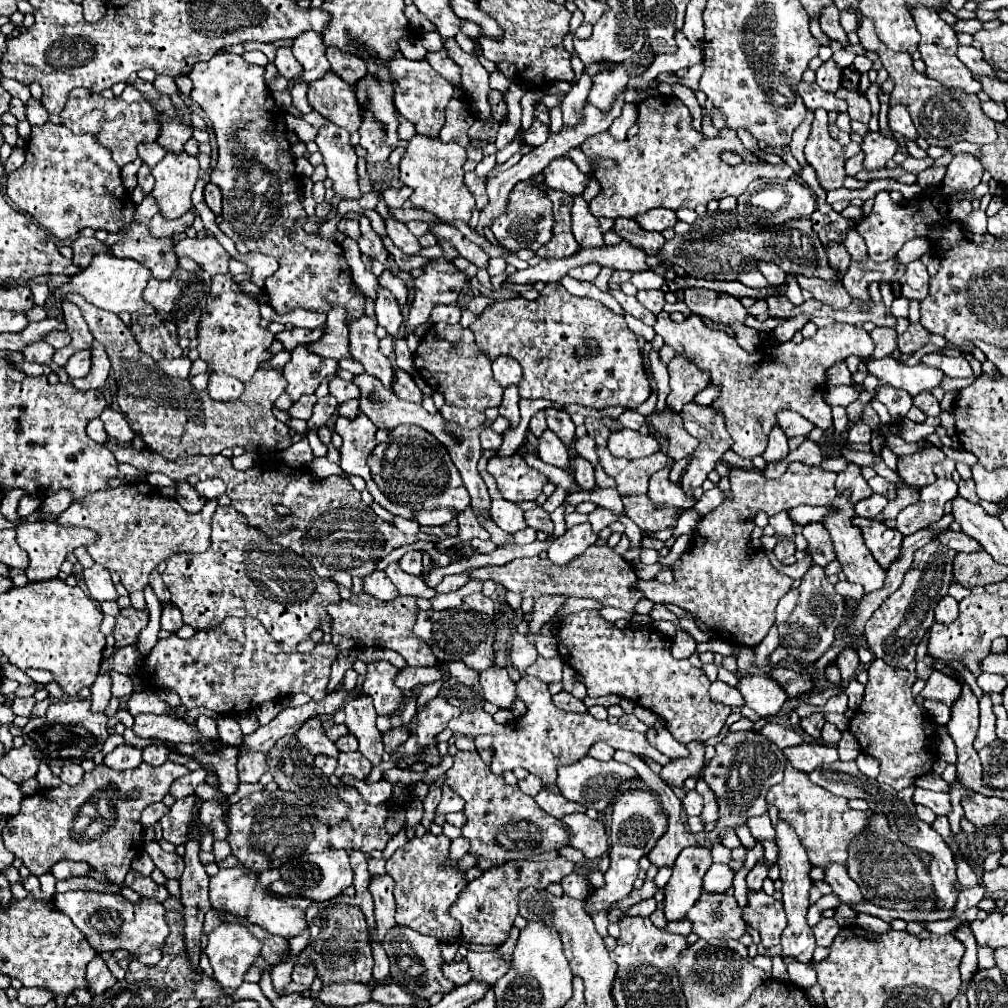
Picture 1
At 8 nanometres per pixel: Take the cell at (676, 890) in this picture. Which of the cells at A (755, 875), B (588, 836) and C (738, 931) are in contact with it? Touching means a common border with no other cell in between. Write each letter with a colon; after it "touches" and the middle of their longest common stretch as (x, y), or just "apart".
A: apart
B: apart
C: touches (694, 904)

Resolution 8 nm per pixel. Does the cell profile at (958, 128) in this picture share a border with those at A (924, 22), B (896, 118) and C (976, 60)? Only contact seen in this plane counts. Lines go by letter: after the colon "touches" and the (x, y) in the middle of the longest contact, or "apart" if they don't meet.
A: touches (947, 86)
B: touches (909, 115)
C: apart

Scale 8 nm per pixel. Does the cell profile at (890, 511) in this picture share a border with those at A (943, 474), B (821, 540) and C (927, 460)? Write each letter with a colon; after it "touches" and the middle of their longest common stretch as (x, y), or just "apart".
A: touches (909, 504)
B: apart
C: touches (912, 486)

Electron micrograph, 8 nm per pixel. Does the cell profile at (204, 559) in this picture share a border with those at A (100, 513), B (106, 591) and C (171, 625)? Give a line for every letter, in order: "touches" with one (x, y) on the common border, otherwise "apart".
A: touches (211, 530)
B: apart
C: touches (178, 610)

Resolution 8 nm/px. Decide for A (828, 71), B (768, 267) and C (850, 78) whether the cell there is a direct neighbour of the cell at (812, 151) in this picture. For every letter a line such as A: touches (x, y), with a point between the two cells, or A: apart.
A: apart
B: apart
C: apart

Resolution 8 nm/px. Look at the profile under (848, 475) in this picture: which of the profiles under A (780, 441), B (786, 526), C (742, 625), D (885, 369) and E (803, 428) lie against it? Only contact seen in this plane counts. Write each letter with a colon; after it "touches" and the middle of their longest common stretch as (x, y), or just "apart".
A: apart
B: apart
C: touches (834, 484)
D: apart
E: apart

